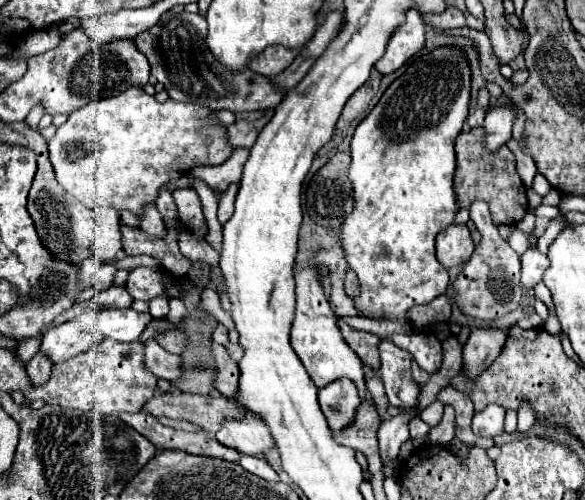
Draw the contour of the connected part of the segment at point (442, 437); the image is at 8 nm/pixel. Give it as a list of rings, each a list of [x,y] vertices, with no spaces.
[[[445,406],[441,422],[437,426],[433,426],[429,432],[429,440],[431,440],[431,444],[445,446],[453,440],[453,436],[455,436],[454,409],[451,406]]]

